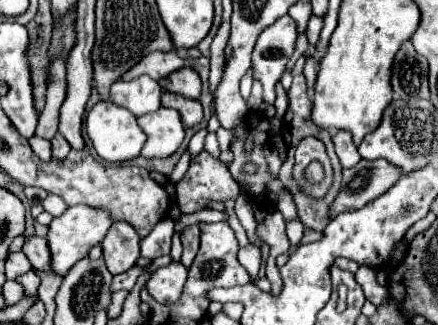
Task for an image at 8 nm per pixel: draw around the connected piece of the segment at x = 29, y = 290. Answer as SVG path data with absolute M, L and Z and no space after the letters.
M28 271L28 273L20 275L20 277L16 277L16 281L24 287L24 295L34 295L34 297L38 295L40 279L38 279L38 275L34 271Z

